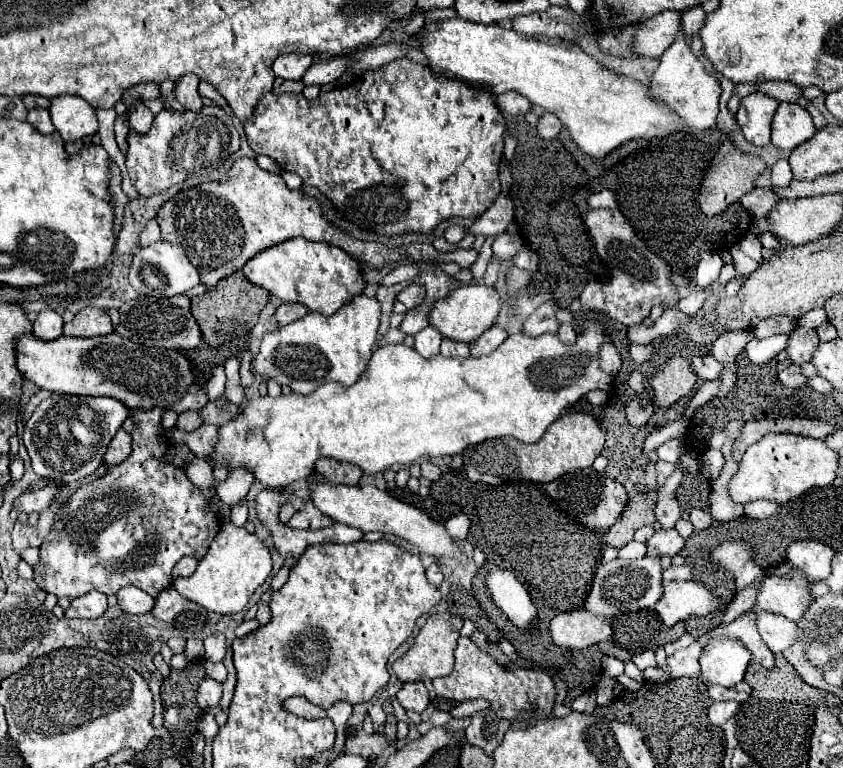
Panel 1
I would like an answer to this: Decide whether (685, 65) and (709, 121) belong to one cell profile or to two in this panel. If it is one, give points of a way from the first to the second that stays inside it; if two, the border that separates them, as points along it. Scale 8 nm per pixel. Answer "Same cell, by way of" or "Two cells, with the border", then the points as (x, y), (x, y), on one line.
Same cell, by way of (697, 114)

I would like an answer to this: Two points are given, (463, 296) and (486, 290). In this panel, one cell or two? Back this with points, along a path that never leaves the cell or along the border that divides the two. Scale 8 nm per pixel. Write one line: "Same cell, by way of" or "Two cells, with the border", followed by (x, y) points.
Same cell, by way of (473, 292)

